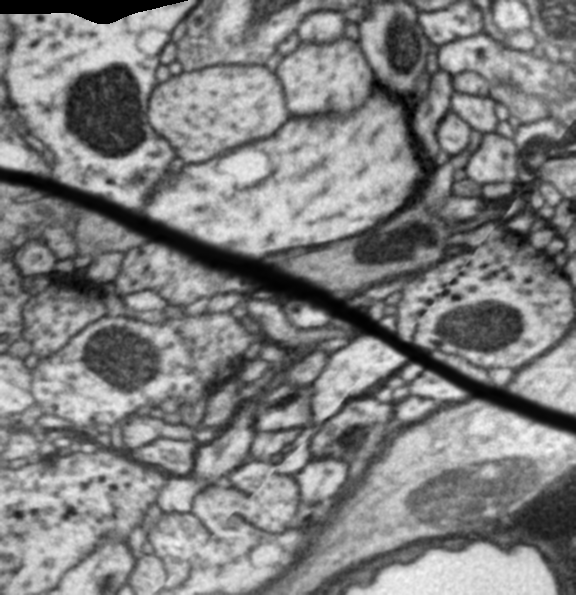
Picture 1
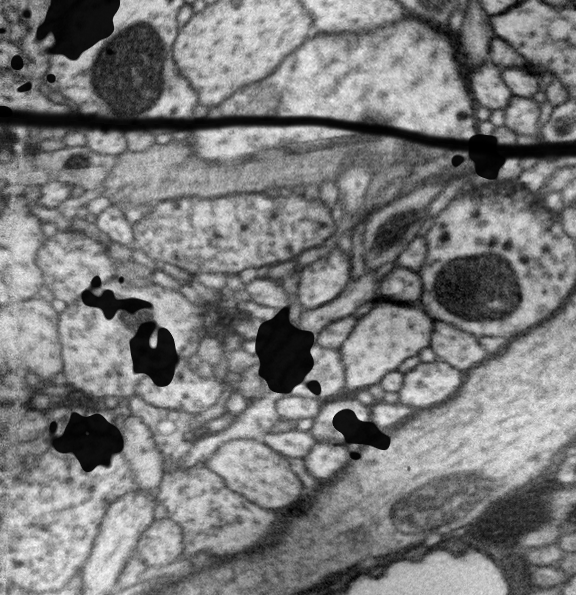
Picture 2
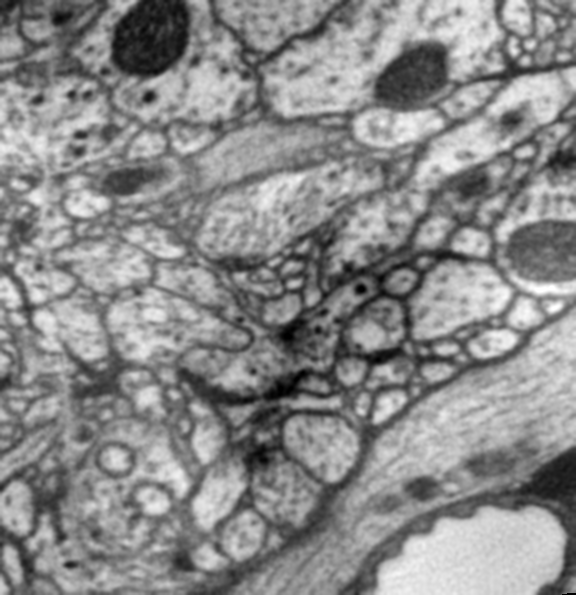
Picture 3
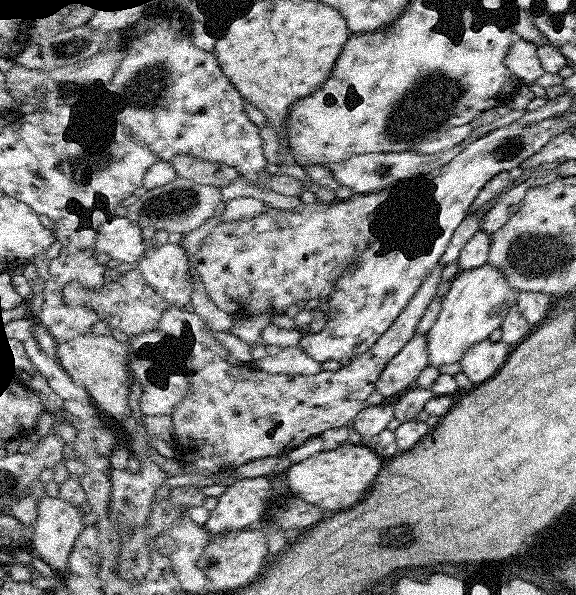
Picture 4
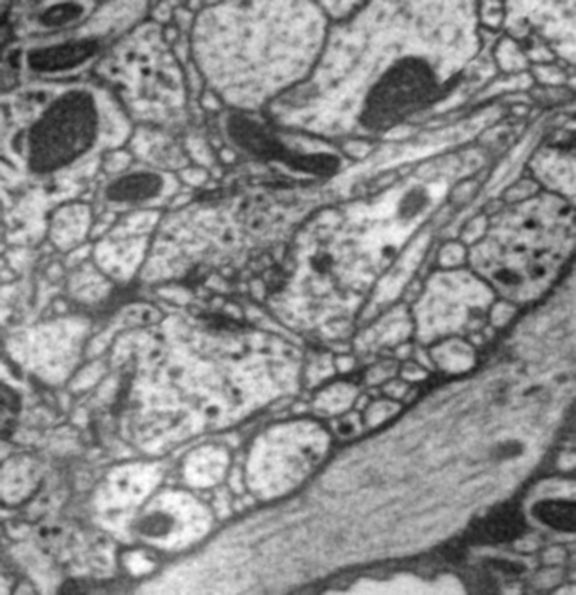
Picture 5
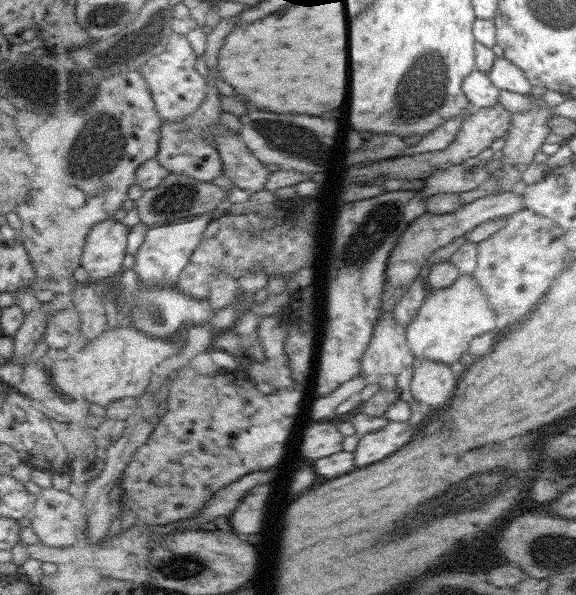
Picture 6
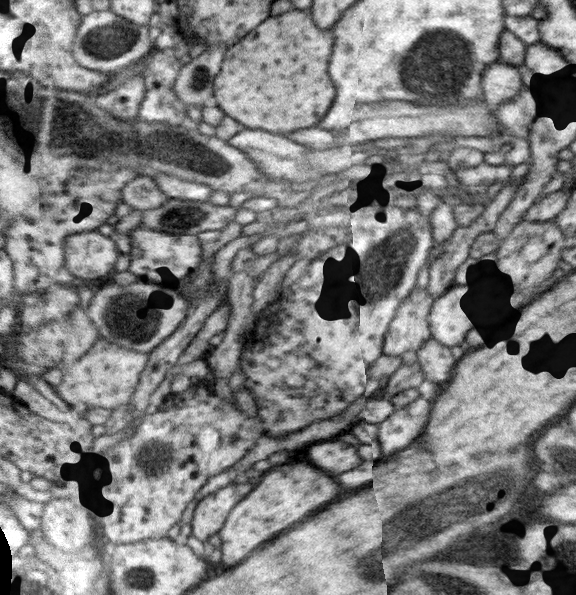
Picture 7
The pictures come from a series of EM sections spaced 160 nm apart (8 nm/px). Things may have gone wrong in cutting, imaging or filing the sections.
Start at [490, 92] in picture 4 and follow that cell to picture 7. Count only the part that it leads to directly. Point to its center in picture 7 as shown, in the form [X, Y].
[409, 32]

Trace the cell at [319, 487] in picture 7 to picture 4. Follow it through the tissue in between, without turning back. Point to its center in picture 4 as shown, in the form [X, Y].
[336, 479]

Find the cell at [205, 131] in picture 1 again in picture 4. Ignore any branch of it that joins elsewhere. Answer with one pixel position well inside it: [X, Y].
[278, 49]

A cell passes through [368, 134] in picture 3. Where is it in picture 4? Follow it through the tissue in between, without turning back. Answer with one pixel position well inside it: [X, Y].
[366, 174]

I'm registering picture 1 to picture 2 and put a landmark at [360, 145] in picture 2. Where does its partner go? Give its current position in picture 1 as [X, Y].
[328, 251]

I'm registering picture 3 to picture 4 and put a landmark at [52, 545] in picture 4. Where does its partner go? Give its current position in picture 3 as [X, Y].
[15, 501]

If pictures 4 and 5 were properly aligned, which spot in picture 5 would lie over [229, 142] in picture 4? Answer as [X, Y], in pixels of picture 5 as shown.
[191, 135]

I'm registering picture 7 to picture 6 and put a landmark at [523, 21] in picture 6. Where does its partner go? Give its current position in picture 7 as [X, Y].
[567, 12]

